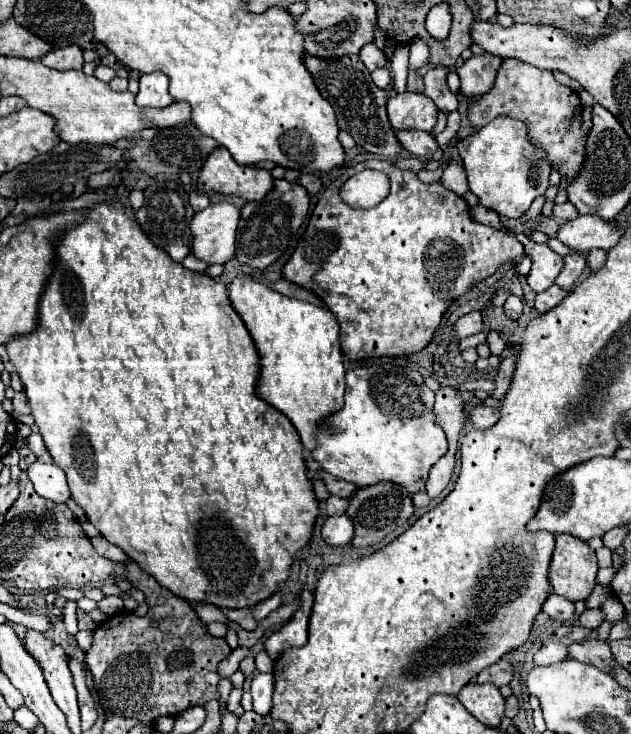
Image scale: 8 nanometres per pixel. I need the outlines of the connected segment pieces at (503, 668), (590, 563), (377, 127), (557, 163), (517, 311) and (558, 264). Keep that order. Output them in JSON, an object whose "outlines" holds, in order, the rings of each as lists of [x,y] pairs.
{"outlines":[[[[498,660],[496,664],[492,664],[492,666],[488,666],[488,668],[484,668],[480,672],[478,678],[476,678],[476,682],[480,682],[480,684],[492,682],[496,686],[504,686],[504,684],[510,684],[512,676],[514,676],[512,664],[506,662],[506,660]]],[[[572,534],[556,536],[548,580],[558,596],[572,602],[586,600],[596,586],[596,572],[596,554],[584,540]]],[[[304,54],[304,66],[312,74],[320,94],[332,104],[340,130],[346,130],[352,138],[356,138],[358,146],[362,146],[366,152],[386,158],[396,158],[402,152],[402,144],[396,140],[396,132],[386,116],[386,102],[390,94],[372,82],[370,72],[356,54],[342,58],[318,58]]],[[[504,60],[498,70],[494,88],[484,96],[466,100],[468,100],[468,120],[474,130],[480,130],[498,116],[522,120],[528,126],[530,142],[546,152],[548,164],[556,168],[560,176],[566,178],[566,182],[572,182],[580,174],[588,138],[588,132],[582,130],[584,122],[582,114],[576,114],[576,108],[580,108],[582,104],[578,92],[556,82],[550,70],[540,70],[520,60]]],[[[508,296],[506,304],[504,304],[504,314],[508,320],[518,320],[522,314],[522,300],[518,296]]],[[[524,236],[522,244],[526,248],[526,254],[532,258],[532,270],[526,276],[530,288],[534,292],[548,290],[564,268],[564,258],[552,252],[546,244],[534,244],[528,236]]]]}

